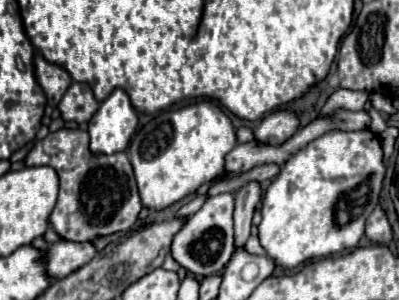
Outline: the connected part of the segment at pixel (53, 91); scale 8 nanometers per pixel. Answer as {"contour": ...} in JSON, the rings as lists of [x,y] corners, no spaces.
{"contour":[[[42,54],[34,56],[34,66],[36,66],[36,80],[44,88],[46,98],[60,102],[62,94],[66,92],[66,86],[70,86],[70,82],[72,82],[70,74],[62,66],[46,62],[46,58],[42,58]]]}

